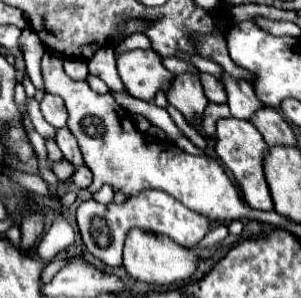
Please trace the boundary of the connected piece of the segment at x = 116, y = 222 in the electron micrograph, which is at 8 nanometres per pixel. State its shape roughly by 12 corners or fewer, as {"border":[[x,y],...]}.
{"border":[[161,190],[77,208],[87,250],[119,266],[133,228],[193,248],[213,226]]}

